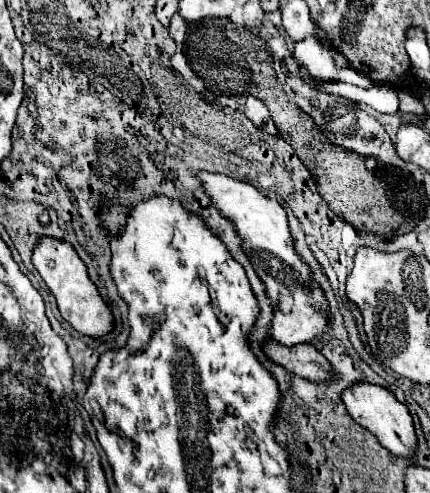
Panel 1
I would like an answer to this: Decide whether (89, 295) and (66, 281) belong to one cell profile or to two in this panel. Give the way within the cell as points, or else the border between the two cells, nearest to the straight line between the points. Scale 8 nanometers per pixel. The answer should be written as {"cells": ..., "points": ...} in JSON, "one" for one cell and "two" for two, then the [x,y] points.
{"cells":"one","points":[[77,288]]}

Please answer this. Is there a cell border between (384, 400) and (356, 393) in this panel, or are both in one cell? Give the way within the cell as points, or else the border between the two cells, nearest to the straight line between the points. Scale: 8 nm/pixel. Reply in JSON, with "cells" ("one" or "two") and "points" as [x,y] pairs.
{"cells":"one","points":[[368,405]]}

